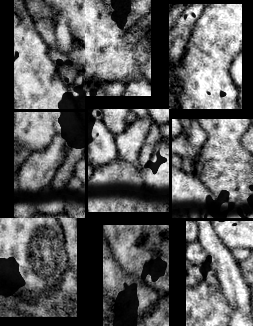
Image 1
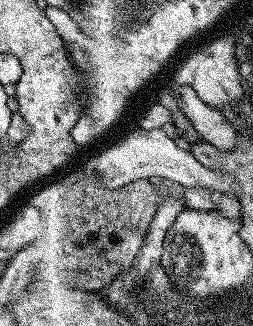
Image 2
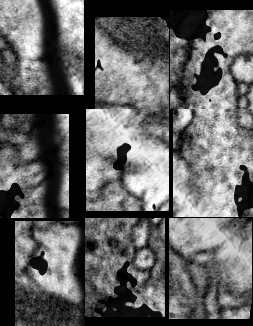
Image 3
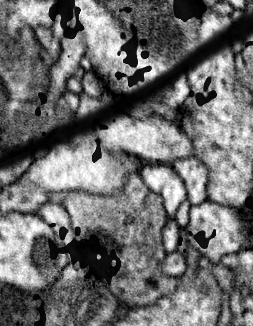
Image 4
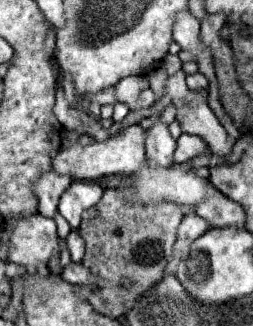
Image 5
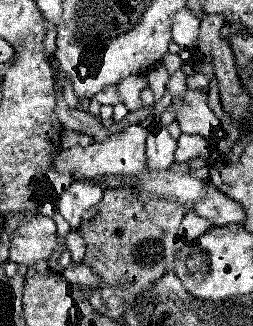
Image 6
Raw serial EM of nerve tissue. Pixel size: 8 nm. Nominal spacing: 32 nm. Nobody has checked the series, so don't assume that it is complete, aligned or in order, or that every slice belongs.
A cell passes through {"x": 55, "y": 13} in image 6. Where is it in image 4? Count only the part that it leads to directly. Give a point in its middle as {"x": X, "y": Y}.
{"x": 215, "y": 24}

